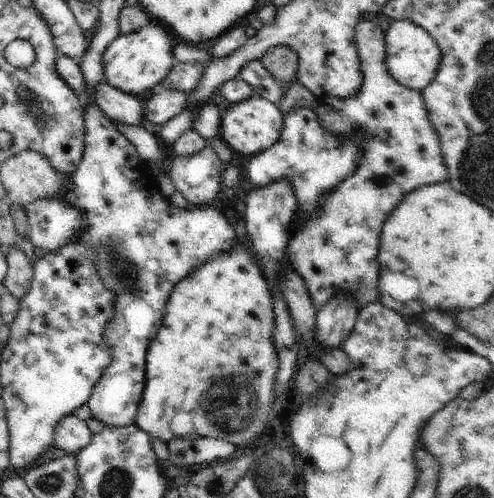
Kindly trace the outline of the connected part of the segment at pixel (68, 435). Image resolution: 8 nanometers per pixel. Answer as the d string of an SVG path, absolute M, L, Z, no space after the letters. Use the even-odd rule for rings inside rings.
M74 413L62 417L53 431L52 446L61 448L68 455L83 449L91 441L93 435L86 421L76 417Z

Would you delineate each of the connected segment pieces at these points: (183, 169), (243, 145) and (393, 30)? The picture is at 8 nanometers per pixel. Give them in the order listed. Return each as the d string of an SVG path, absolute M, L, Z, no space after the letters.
M207 144L200 152L188 156L177 155L170 164L167 174L173 180L175 190L181 192L189 206L204 207L210 204L216 194L222 189L222 175L226 164L220 160L212 149L212 144Z
M255 94L244 102L229 106L224 118L221 118L220 138L232 151L253 157L278 142L282 127L283 115L278 106Z
M409 20L394 21L385 31L385 65L387 73L403 87L424 90L432 82L440 64L441 52L436 41L422 28Z

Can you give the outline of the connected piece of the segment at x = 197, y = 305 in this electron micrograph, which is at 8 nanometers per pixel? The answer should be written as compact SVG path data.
M238 242L231 251L221 252L216 258L205 262L198 270L189 274L181 280L171 292L170 298L166 303L166 316L164 316L164 326L157 332L158 336L151 340L146 355L145 366L145 383L144 392L142 393L141 403L138 407L135 423L148 433L152 439L160 439L169 443L173 438L178 437L176 432L170 430L170 422L174 416L178 414L190 414L190 422L194 426L192 432L184 432L181 436L187 439L197 439L212 436L223 438L226 442L231 442L236 446L253 445L258 441L260 434L266 430L270 418L272 418L272 404L276 400L275 390L277 381L277 372L280 366L280 359L277 348L274 346L273 334L276 328L276 315L273 307L273 294L270 290L270 284L265 274L260 270L260 266L256 264L254 258L246 252L244 247Z

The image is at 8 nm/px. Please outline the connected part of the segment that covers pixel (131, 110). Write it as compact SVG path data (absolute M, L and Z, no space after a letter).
M104 81L95 86L94 98L113 123L140 127L145 118L144 100L126 94Z

